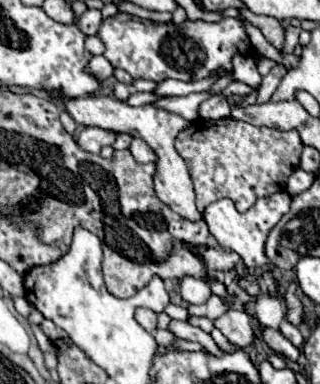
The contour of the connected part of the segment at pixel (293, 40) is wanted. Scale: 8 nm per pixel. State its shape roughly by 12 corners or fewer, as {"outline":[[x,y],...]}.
{"outline":[[299,27],[285,31],[285,53],[299,45]]}

